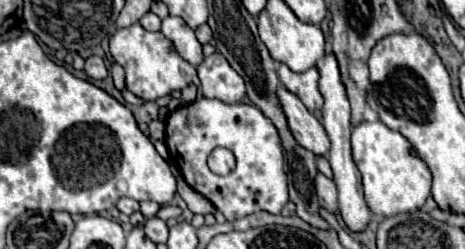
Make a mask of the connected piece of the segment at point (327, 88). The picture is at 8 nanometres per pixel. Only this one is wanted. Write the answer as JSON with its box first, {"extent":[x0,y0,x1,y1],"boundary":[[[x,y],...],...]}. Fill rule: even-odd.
{"extent":[318,54,372,232],"boundary":[[[334,54],[324,56],[324,60],[320,60],[318,64],[318,72],[320,72],[320,92],[324,96],[324,106],[322,106],[322,126],[330,138],[330,152],[328,152],[328,160],[332,166],[332,174],[334,174],[334,182],[338,186],[338,204],[340,204],[340,214],[342,220],[346,222],[346,226],[352,232],[364,232],[372,214],[364,202],[364,194],[362,194],[362,178],[358,174],[358,168],[354,166],[352,160],[352,148],[350,148],[350,132],[352,132],[352,124],[350,124],[350,104],[344,92],[344,84],[340,80],[340,70],[338,70],[338,62],[334,58]]]}

